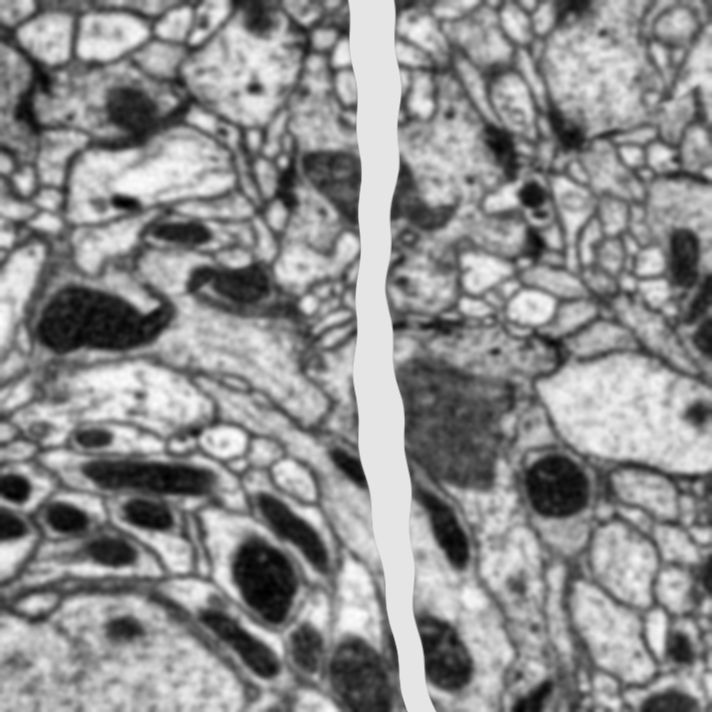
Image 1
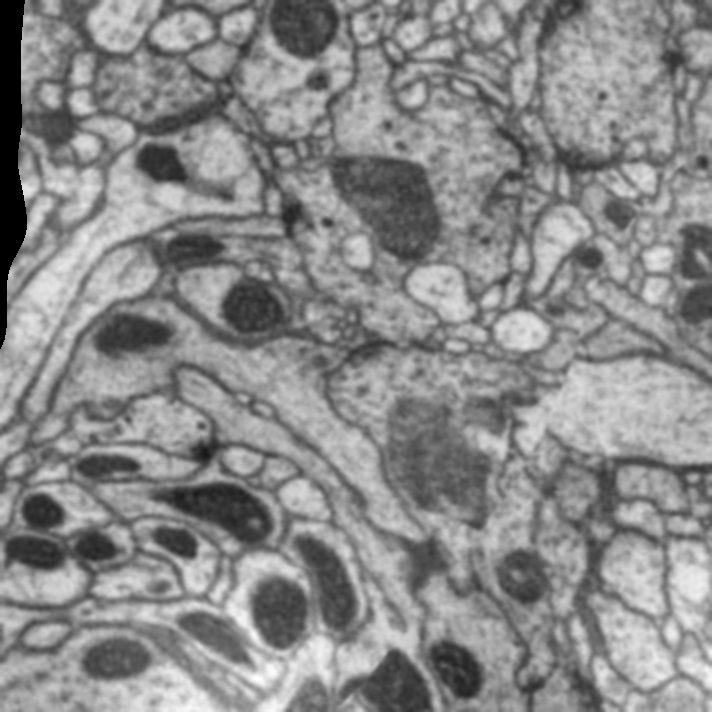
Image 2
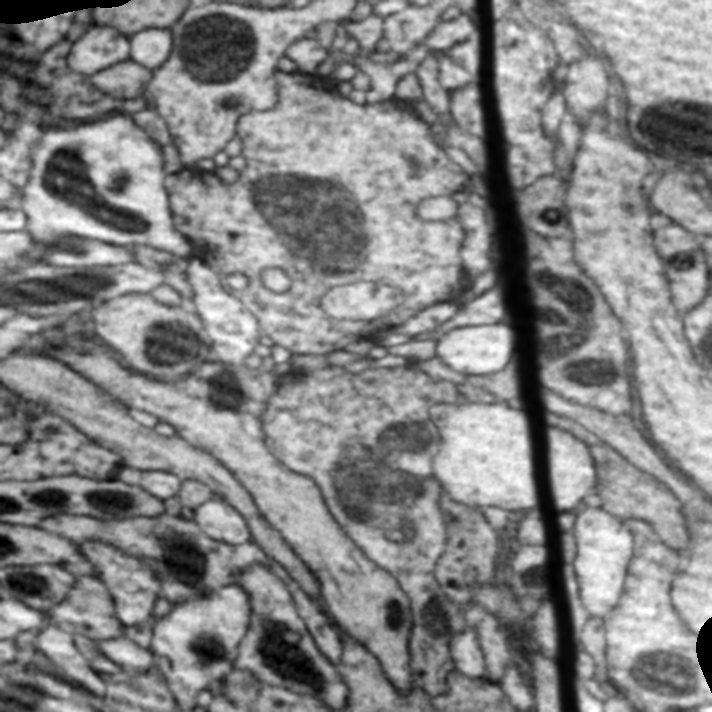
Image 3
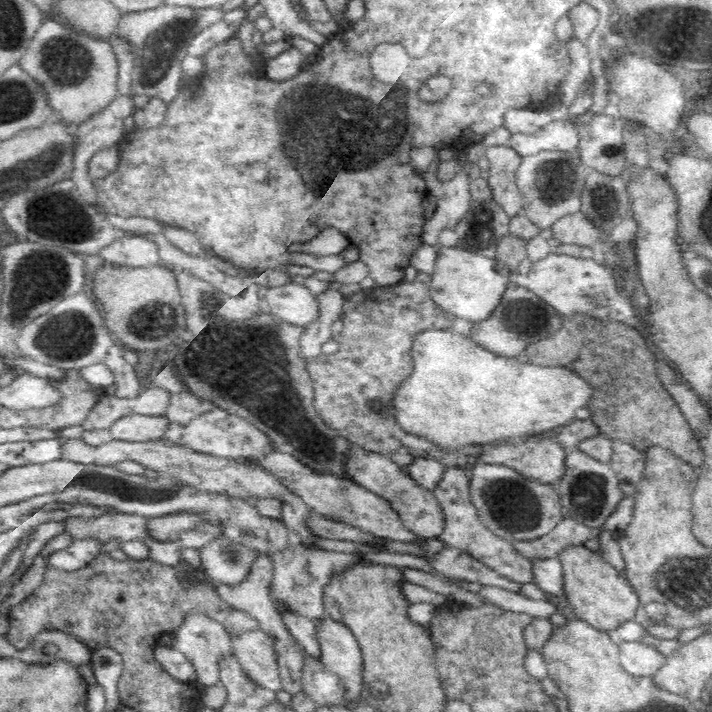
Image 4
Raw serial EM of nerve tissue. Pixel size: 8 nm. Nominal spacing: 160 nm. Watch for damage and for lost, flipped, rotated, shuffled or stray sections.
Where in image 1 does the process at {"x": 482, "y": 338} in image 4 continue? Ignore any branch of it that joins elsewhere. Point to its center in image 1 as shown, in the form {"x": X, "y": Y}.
{"x": 572, "y": 314}

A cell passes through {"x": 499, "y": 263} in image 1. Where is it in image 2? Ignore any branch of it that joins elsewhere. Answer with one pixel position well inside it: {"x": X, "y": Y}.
{"x": 442, "y": 288}

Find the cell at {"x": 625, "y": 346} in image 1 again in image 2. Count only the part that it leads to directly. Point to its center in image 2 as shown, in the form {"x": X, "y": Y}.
{"x": 615, "y": 338}

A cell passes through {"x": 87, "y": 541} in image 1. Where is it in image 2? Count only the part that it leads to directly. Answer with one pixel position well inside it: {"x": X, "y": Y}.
{"x": 144, "y": 578}

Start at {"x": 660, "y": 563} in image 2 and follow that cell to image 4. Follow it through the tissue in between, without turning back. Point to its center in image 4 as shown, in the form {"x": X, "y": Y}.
{"x": 601, "y": 596}

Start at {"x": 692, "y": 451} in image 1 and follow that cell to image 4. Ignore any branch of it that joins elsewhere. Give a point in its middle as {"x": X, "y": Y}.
{"x": 461, "y": 394}

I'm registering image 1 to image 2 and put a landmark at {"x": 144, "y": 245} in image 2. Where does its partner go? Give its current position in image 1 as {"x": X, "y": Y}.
{"x": 106, "y": 234}

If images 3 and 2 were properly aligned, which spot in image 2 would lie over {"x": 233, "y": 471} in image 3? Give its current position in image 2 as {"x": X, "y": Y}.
{"x": 312, "y": 446}

